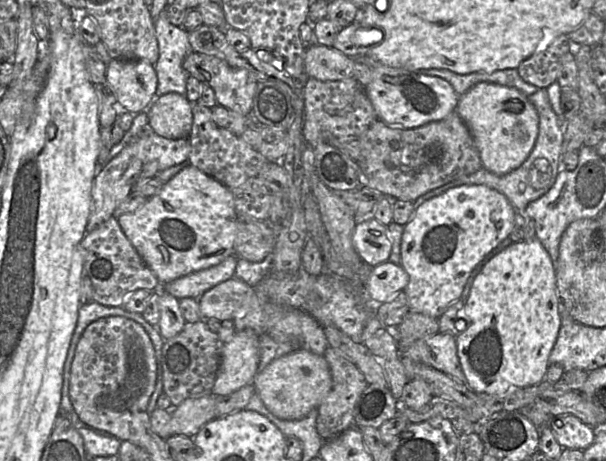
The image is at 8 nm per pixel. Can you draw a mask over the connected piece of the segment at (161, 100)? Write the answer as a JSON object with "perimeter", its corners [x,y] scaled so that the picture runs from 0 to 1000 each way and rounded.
{"perimeter":[[[276,202],[256,213],[236,241],[243,241],[244,275],[277,302],[310,299],[318,271],[317,226],[305,208]]]}

